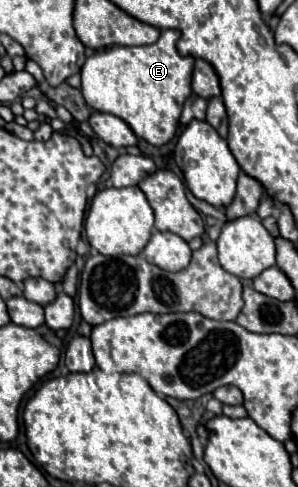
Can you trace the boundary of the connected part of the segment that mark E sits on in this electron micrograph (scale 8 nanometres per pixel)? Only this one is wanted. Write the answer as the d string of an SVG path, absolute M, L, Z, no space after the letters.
M163 30L161 38L155 44L133 48L113 46L89 56L81 68L81 92L85 90L85 102L97 112L107 112L125 120L137 138L143 138L153 146L167 144L175 136L181 108L191 96L191 70L195 62L191 56L181 56L177 52L175 44L179 40L179 34L179 30Z

